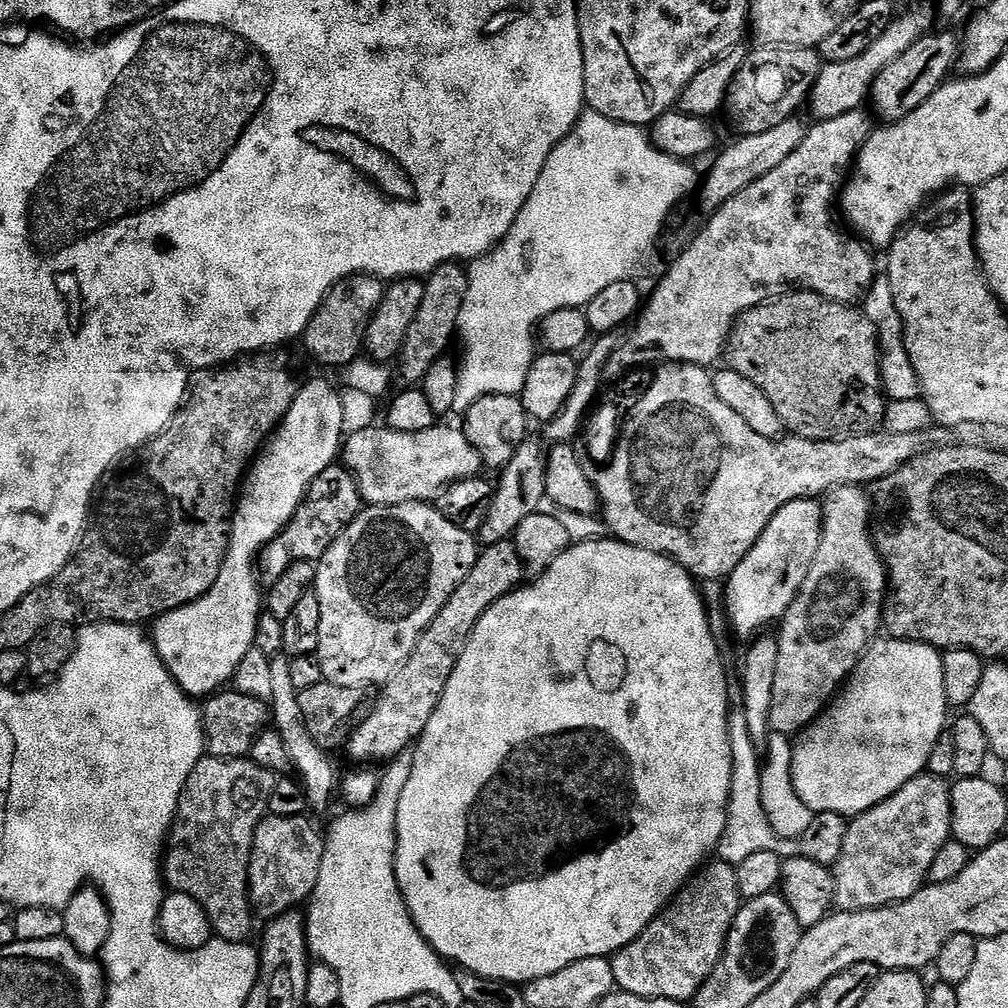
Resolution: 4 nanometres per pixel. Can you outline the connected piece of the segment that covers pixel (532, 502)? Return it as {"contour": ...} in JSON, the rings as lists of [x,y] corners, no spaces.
{"contour":[[[529,438],[522,442],[522,446],[518,446],[514,458],[510,458],[510,462],[499,469],[500,484],[498,480],[492,494],[490,510],[478,531],[478,540],[481,545],[487,546],[494,542],[512,540],[519,523],[540,511],[541,504],[546,500],[547,465],[545,445],[540,445],[535,438]]]}

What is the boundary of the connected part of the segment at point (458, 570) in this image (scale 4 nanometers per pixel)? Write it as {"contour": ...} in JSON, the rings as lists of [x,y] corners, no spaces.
{"contour":[[[406,502],[381,508],[368,506],[361,510],[354,518],[354,522],[350,522],[350,526],[346,526],[346,530],[342,530],[340,537],[333,542],[330,550],[326,550],[324,557],[316,564],[314,591],[318,598],[318,606],[322,609],[322,623],[318,628],[318,650],[314,655],[320,661],[325,681],[334,686],[362,686],[363,688],[387,684],[389,678],[408,661],[414,646],[422,638],[422,634],[428,629],[430,622],[434,622],[438,610],[442,610],[442,606],[446,606],[446,598],[450,598],[450,594],[454,594],[454,590],[458,590],[458,586],[462,586],[462,582],[466,582],[466,574],[470,574],[470,570],[474,570],[477,555],[477,537],[466,529],[460,529],[454,522],[448,521],[440,512],[439,507],[433,506],[431,503]]]}

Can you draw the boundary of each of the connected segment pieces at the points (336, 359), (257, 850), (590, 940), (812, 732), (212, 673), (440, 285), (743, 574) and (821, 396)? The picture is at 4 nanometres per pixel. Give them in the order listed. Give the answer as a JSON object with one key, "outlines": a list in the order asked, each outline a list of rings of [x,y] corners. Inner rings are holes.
{"outlines":[[[[347,276],[335,284],[304,331],[302,344],[308,347],[309,354],[318,363],[336,370],[343,369],[344,365],[357,359],[364,346],[364,331],[378,306],[382,306],[385,291],[385,281],[378,276]]],[[[269,814],[261,820],[254,834],[248,871],[248,894],[257,917],[281,916],[311,901],[312,891],[318,886],[318,874],[322,870],[325,837],[316,833],[315,826],[308,819],[307,815]]],[[[615,538],[591,540],[581,544],[573,543],[566,551],[557,554],[551,564],[539,573],[536,581],[525,583],[514,592],[507,592],[482,618],[478,618],[478,626],[470,634],[466,642],[466,650],[458,658],[454,666],[454,674],[450,674],[450,682],[446,682],[446,690],[442,690],[442,698],[430,714],[430,722],[426,722],[426,730],[415,741],[414,751],[410,756],[412,769],[406,778],[406,787],[402,790],[402,798],[398,798],[398,818],[396,819],[396,881],[401,894],[412,916],[416,928],[424,941],[431,946],[445,962],[453,962],[475,976],[487,980],[504,980],[507,984],[523,986],[532,980],[546,978],[546,974],[558,974],[558,970],[566,970],[570,962],[582,962],[582,958],[611,957],[634,942],[642,930],[671,904],[680,889],[696,875],[698,869],[717,851],[719,839],[722,838],[723,827],[726,826],[728,799],[731,784],[731,744],[728,737],[728,672],[724,669],[724,660],[720,657],[720,648],[716,645],[716,636],[712,633],[712,624],[708,621],[709,605],[705,604],[701,589],[692,573],[687,572],[676,560],[665,556],[663,552],[646,550],[633,544],[627,544]]],[[[880,638],[868,647],[867,652],[858,662],[858,666],[852,671],[852,675],[844,681],[840,691],[836,693],[832,703],[817,716],[812,724],[800,731],[792,745],[794,788],[798,790],[798,798],[802,798],[802,802],[806,802],[808,808],[813,810],[849,810],[848,808],[863,810],[873,808],[875,804],[880,804],[886,798],[893,796],[898,789],[906,786],[906,782],[910,782],[927,769],[930,750],[934,750],[934,742],[938,742],[938,738],[946,731],[946,725],[950,720],[950,715],[948,716],[950,705],[946,698],[946,686],[942,682],[943,661],[944,657],[937,649],[931,648],[928,644],[919,644],[909,640]]],[[[312,380],[305,388],[303,385],[297,391],[286,418],[276,425],[276,430],[268,443],[252,461],[242,484],[242,495],[236,501],[236,511],[232,514],[228,553],[222,562],[218,582],[214,582],[214,586],[210,586],[210,590],[202,598],[159,617],[154,624],[156,629],[151,629],[150,632],[150,639],[156,646],[156,652],[187,696],[207,698],[221,691],[231,681],[242,658],[246,658],[248,651],[255,645],[256,627],[262,615],[262,584],[258,579],[260,552],[286,527],[290,518],[294,518],[314,478],[318,478],[322,470],[337,463],[345,436],[340,392],[332,389],[324,380]]],[[[463,263],[443,264],[430,273],[423,285],[422,306],[418,306],[418,314],[414,322],[410,322],[410,330],[406,330],[406,342],[398,357],[400,376],[408,386],[419,385],[426,378],[426,370],[430,370],[430,366],[434,366],[434,362],[454,344],[458,314],[462,314],[462,302],[466,302],[468,273]]],[[[819,499],[795,500],[782,506],[782,510],[770,518],[770,526],[762,530],[762,538],[758,538],[750,554],[746,554],[727,577],[728,620],[745,642],[761,635],[767,624],[783,621],[802,582],[806,582],[814,554],[818,554],[823,525],[824,509]]],[[[793,290],[742,313],[736,319],[731,334],[728,335],[728,344],[724,348],[723,359],[726,361],[727,367],[734,369],[738,374],[743,374],[745,378],[750,378],[750,382],[754,382],[754,386],[758,386],[758,390],[762,390],[762,394],[766,394],[766,398],[770,398],[774,410],[778,410],[778,418],[782,418],[785,429],[793,436],[801,436],[807,440],[845,440],[851,436],[865,436],[877,431],[883,425],[886,397],[880,373],[880,343],[870,318],[866,318],[859,307],[839,304],[816,292]]]]}

